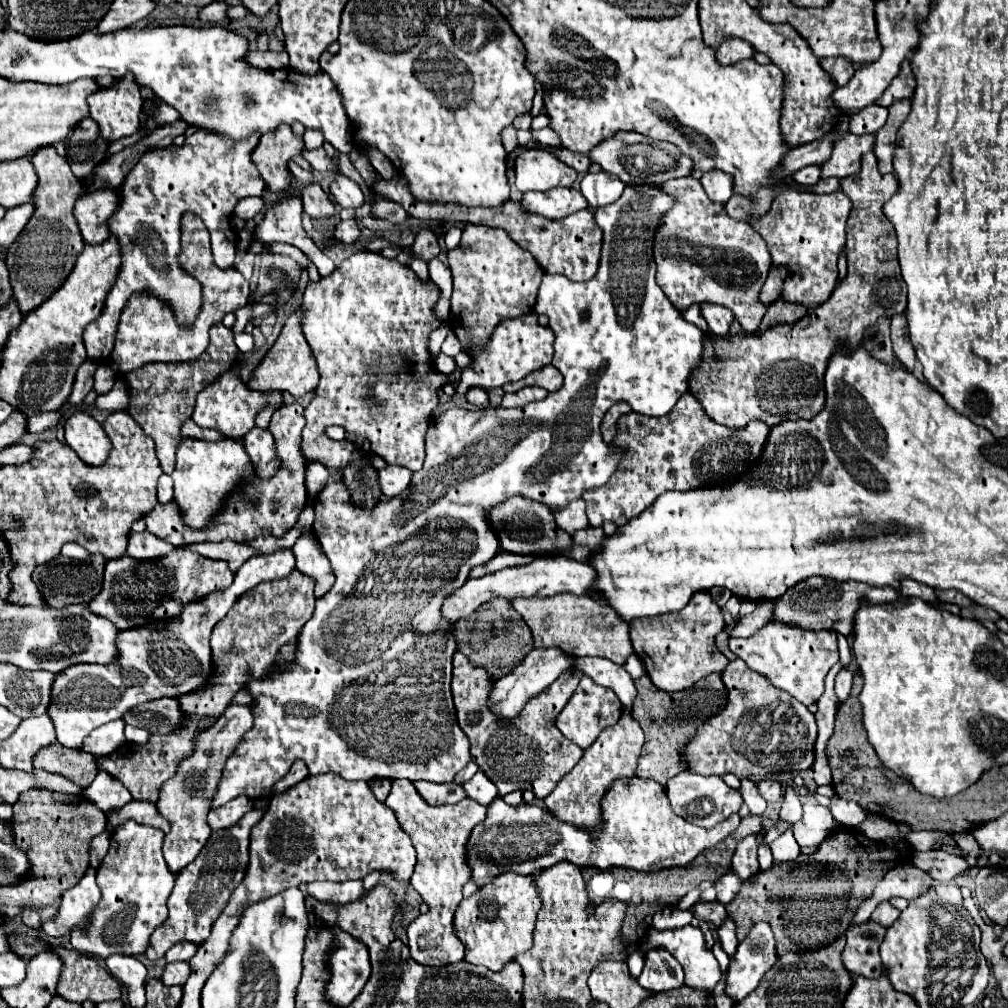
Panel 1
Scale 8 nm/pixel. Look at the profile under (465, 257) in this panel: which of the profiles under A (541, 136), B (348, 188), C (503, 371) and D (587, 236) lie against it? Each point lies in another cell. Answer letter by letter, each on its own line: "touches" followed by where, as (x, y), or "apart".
A: apart
B: apart
C: touches (495, 326)
D: touches (513, 240)

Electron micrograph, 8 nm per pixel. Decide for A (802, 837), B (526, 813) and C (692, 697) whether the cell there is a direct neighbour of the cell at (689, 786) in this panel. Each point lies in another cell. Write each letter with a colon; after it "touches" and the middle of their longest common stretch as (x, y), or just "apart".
A: apart
B: touches (679, 815)
C: touches (672, 776)

